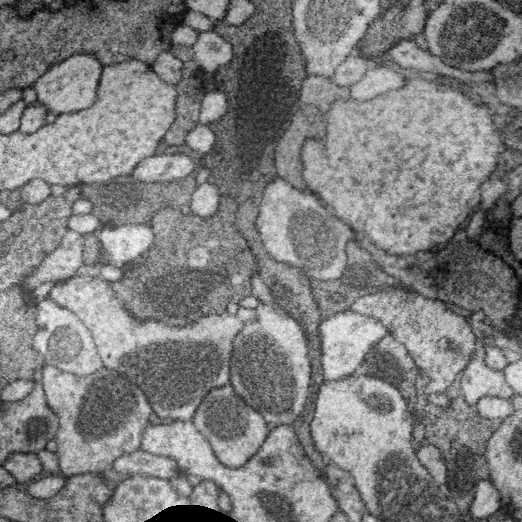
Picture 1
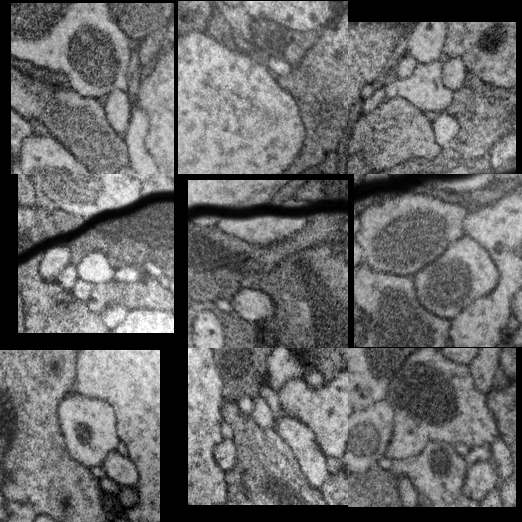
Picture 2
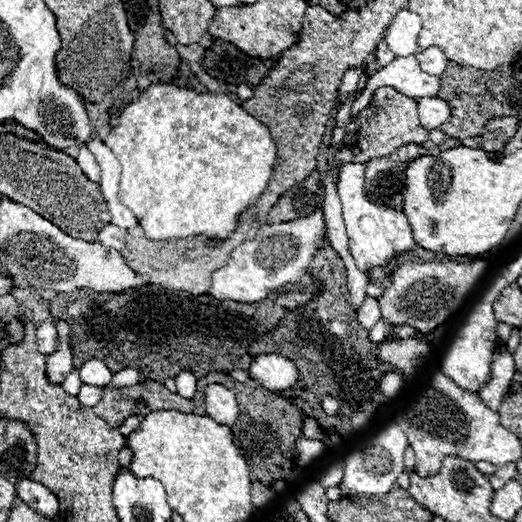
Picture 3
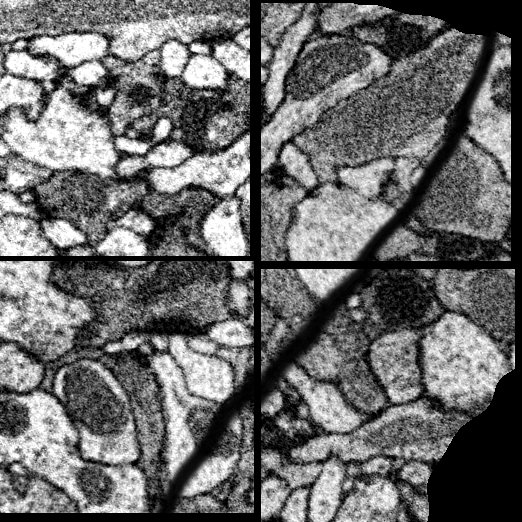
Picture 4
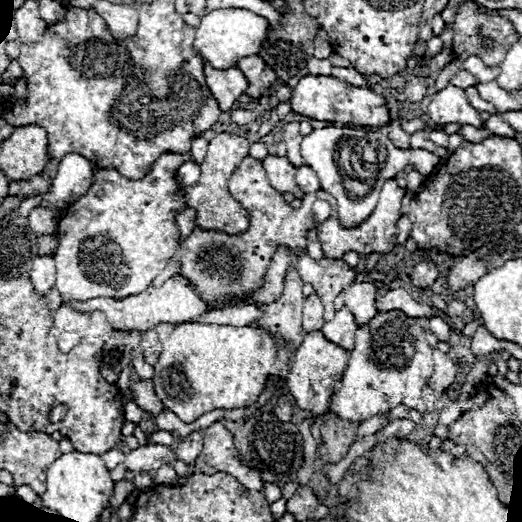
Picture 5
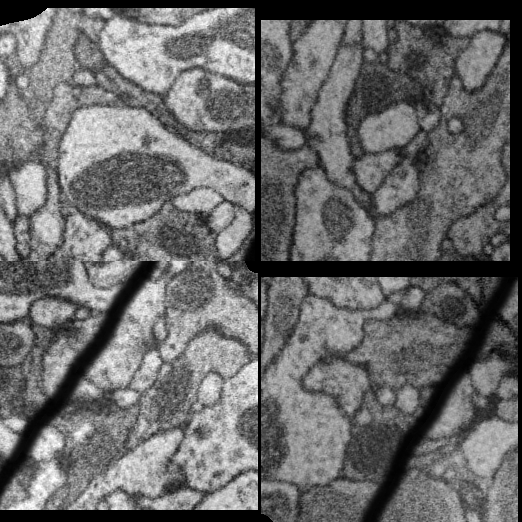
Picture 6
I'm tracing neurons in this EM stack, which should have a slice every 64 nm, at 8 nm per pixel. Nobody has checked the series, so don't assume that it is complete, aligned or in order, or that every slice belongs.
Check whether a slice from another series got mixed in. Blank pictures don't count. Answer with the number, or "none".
5

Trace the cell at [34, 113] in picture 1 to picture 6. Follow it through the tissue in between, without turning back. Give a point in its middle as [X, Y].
[241, 499]

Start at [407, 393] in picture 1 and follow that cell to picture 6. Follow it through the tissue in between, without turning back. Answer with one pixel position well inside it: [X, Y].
[170, 243]

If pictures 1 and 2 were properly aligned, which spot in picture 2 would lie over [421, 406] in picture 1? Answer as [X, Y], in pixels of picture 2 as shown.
[450, 153]

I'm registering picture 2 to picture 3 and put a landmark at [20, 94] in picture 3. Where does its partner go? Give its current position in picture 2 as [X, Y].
[61, 30]

